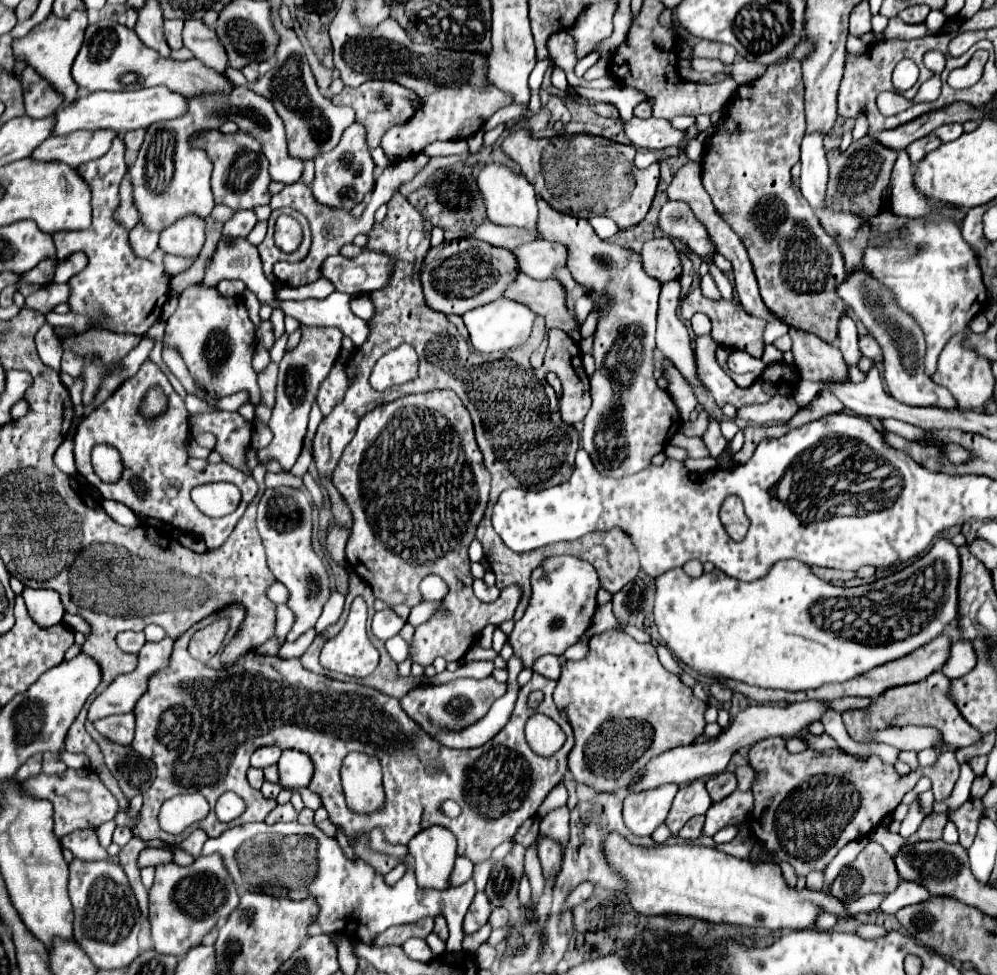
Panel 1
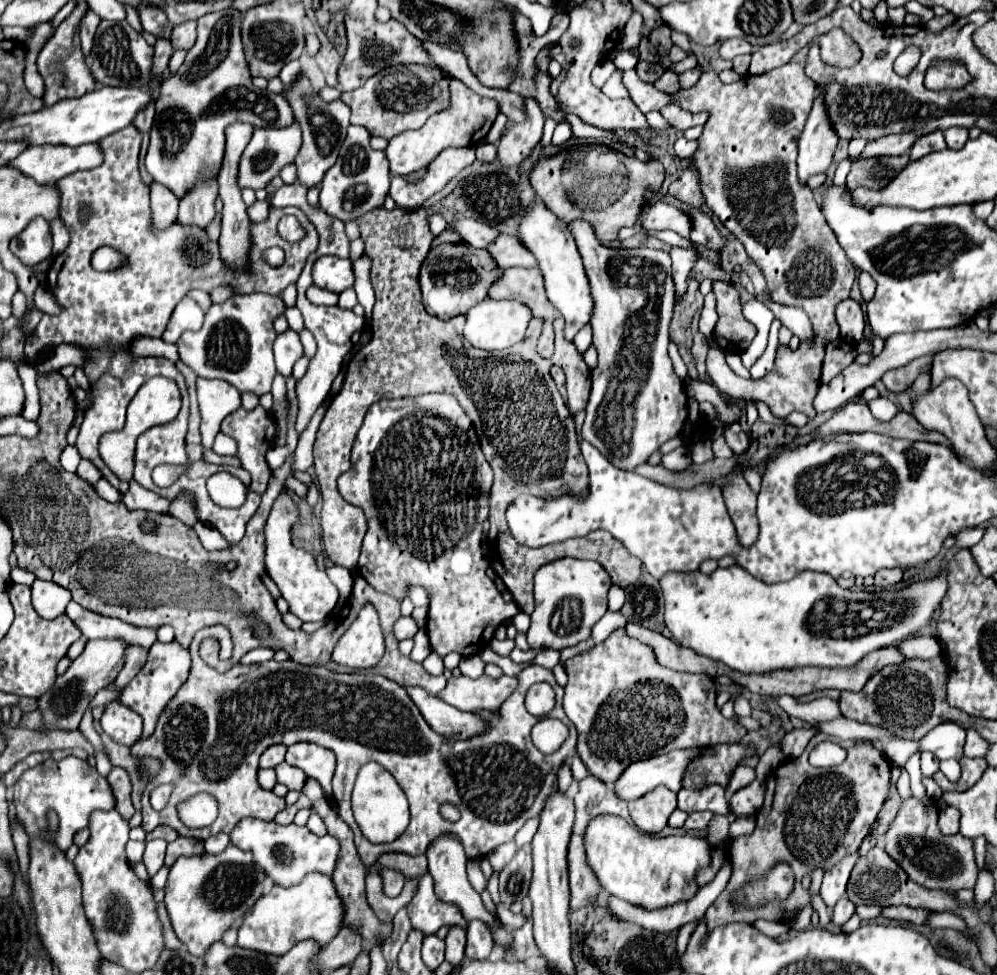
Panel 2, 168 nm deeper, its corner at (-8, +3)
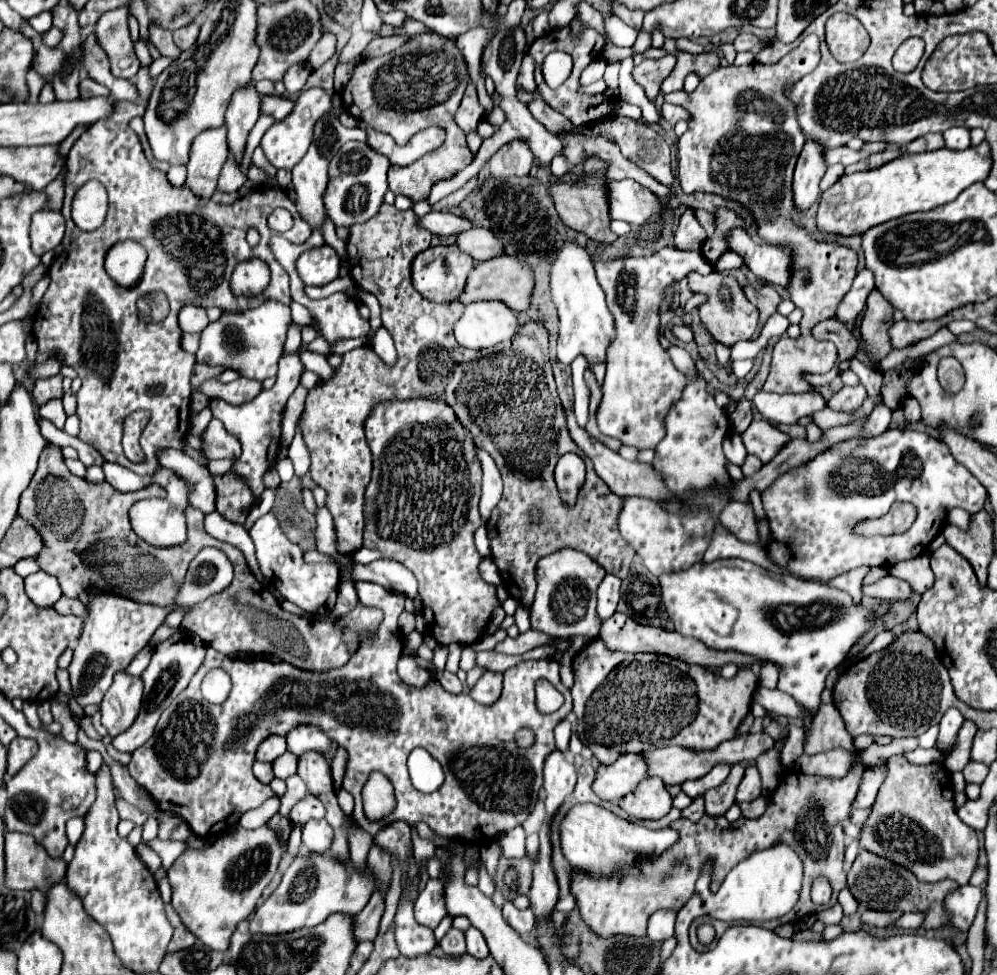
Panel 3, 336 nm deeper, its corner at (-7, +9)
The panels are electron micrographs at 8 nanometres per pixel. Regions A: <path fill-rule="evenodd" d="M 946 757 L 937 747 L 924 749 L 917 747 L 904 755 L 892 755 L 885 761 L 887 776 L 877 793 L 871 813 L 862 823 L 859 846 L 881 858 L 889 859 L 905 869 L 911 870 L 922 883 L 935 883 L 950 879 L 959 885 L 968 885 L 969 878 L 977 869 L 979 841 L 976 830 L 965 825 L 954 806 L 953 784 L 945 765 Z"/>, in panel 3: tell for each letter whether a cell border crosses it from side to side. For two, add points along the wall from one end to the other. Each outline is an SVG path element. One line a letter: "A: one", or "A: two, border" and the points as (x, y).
A: two, border (904, 755), (908, 761), (913, 763), (926, 764), (938, 761), (944, 763)

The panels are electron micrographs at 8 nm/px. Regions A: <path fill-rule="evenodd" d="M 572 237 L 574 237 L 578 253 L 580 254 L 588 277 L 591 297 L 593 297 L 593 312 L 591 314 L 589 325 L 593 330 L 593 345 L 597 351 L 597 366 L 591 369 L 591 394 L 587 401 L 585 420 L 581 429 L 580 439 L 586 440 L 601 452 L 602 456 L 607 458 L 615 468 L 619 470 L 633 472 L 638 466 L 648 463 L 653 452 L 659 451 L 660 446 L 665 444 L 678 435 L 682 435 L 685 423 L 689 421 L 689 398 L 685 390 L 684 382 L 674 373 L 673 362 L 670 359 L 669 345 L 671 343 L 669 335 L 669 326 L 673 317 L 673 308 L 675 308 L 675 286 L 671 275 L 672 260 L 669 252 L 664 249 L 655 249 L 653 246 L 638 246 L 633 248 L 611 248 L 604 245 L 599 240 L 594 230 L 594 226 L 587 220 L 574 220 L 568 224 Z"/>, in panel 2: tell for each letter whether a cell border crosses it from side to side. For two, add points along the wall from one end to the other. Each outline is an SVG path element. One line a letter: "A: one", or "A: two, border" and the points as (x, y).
A: one

